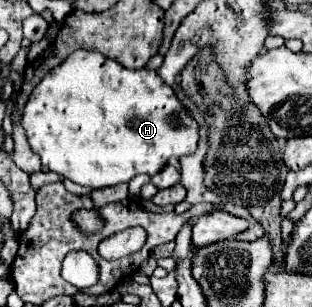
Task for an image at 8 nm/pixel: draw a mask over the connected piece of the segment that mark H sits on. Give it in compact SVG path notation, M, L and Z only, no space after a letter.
M76 50L60 66L48 72L30 94L22 126L30 148L40 156L42 166L92 190L126 184L138 174L154 176L170 164L172 158L194 154L198 148L198 122L188 114L174 90L148 68L130 70L98 52Z

